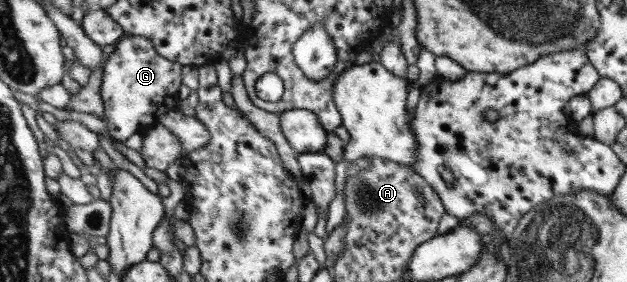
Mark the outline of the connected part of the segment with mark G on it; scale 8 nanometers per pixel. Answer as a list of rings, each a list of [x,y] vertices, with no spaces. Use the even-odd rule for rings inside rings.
[[[124,36],[107,58],[104,70],[101,95],[106,103],[104,120],[112,140],[126,142],[130,136],[155,126],[165,114],[179,110],[183,65],[160,56],[150,38]]]

